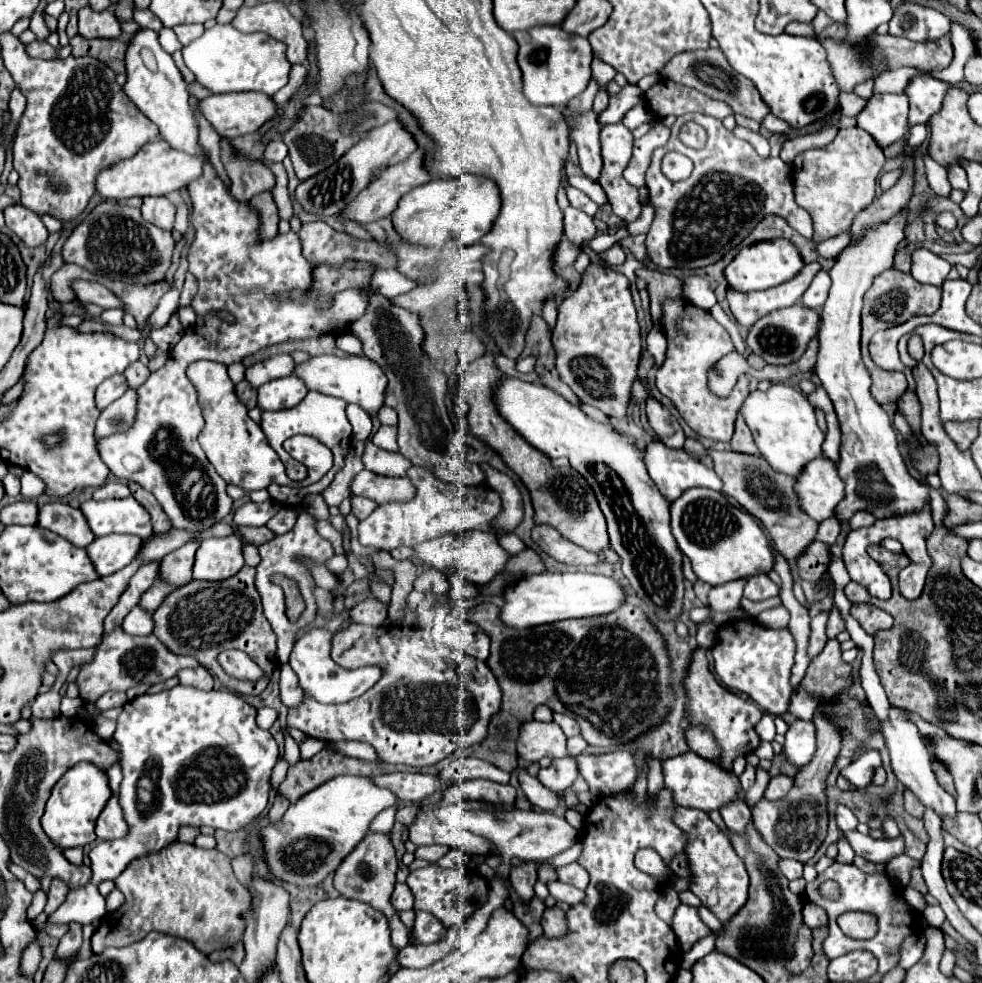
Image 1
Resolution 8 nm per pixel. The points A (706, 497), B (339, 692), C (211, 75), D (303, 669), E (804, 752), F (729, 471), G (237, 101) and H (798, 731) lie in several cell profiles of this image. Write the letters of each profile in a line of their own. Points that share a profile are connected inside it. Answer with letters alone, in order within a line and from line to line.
A
B D
C
E H
F
G

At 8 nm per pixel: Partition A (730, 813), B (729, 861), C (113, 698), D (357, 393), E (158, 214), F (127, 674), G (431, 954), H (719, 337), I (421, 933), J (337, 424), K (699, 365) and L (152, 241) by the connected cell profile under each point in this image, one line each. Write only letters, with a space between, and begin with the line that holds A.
A
B
C
D
E
F
G
H K
I
J
L

